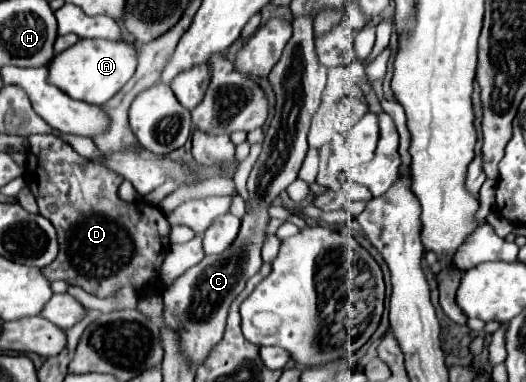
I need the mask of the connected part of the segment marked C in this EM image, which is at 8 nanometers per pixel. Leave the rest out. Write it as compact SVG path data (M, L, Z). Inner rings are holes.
M312 16L294 18L294 36L288 40L282 58L272 68L268 80L276 94L274 118L270 120L268 132L262 142L262 152L248 176L248 210L242 218L240 232L236 240L218 256L204 256L204 260L190 270L186 270L174 284L164 292L164 314L162 320L166 326L174 326L182 334L182 350L194 358L194 366L202 364L202 358L220 342L222 330L226 326L226 310L242 290L248 278L252 278L262 266L262 244L266 238L266 228L270 222L268 208L274 200L296 180L302 160L308 150L308 130L310 118L314 114L316 88L318 88L318 58L314 48L314 30Z

